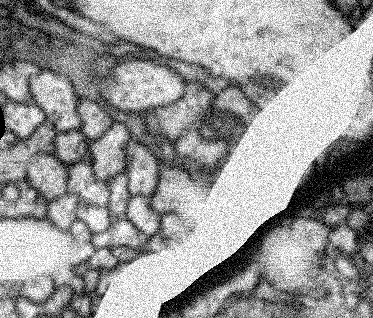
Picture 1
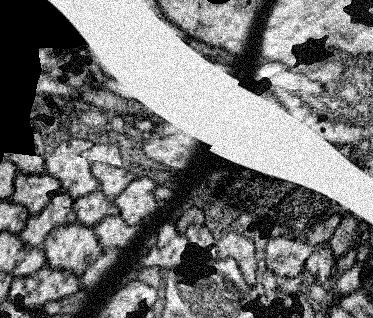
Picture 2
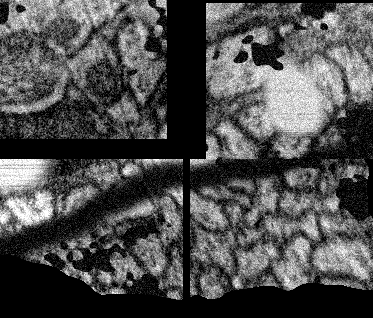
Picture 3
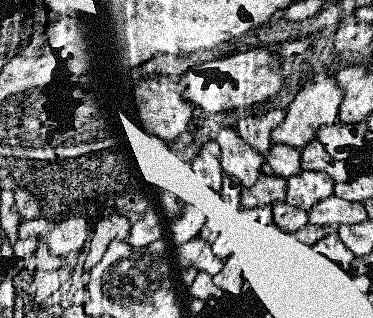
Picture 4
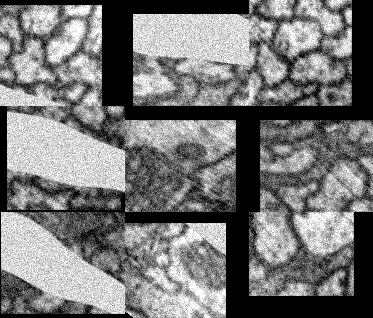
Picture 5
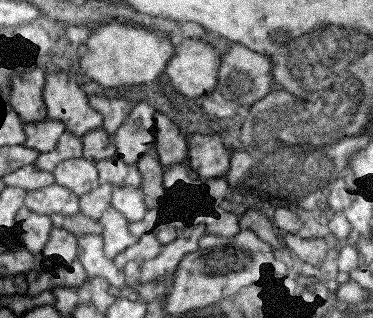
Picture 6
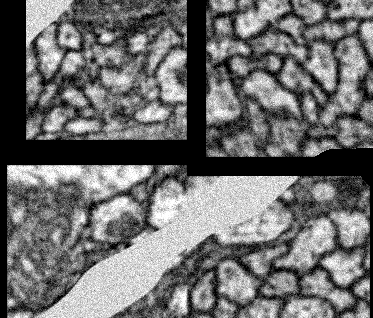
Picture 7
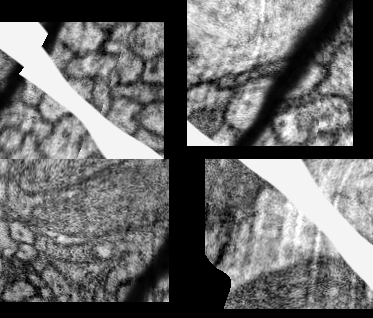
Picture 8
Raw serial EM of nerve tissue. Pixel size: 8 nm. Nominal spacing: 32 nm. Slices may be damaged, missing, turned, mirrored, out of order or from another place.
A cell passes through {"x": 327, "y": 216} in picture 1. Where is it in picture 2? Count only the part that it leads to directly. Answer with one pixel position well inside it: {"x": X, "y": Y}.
{"x": 323, "y": 232}

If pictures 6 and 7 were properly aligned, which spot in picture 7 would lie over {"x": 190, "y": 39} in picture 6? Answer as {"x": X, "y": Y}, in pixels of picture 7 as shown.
{"x": 167, "y": 180}

